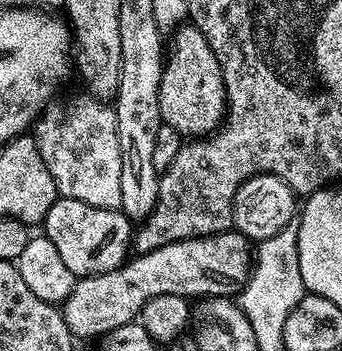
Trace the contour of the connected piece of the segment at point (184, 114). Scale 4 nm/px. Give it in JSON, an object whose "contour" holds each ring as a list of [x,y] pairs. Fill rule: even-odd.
{"contour":[[[194,26],[174,29],[175,45],[170,45],[163,65],[163,77],[159,83],[159,115],[166,127],[174,128],[183,138],[207,138],[224,123],[227,110],[227,91],[223,85],[223,71],[209,46],[209,42]]]}

